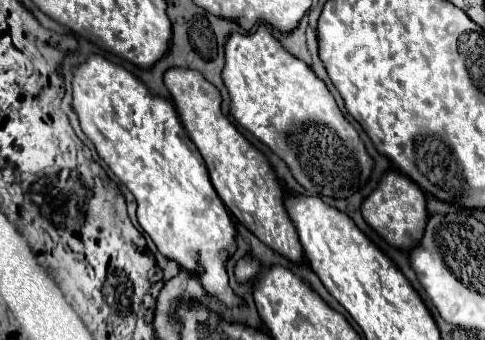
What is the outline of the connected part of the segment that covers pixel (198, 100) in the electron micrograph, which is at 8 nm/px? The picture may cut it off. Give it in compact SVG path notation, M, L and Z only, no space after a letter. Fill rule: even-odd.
M173 67L165 71L165 85L173 97L175 109L183 127L187 129L191 141L197 145L203 155L211 183L225 203L225 207L245 225L257 239L261 239L267 247L287 257L293 263L303 261L303 247L297 239L295 227L283 205L283 187L275 177L273 167L267 157L255 149L237 129L235 125L221 113L221 95L219 91L203 79L203 75L195 69Z

